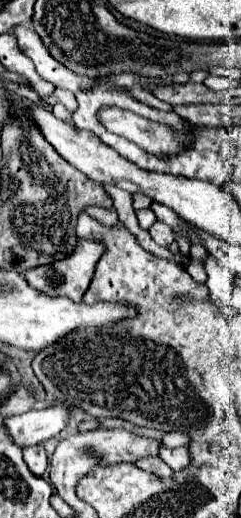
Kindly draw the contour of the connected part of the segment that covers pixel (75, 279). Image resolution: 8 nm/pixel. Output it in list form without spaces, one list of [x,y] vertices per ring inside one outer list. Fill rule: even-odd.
[[[81,239],[79,249],[73,255],[51,265],[29,269],[25,273],[25,279],[27,283],[31,283],[31,287],[43,291],[45,295],[51,297],[63,295],[79,303],[91,283],[95,265],[101,259],[101,255],[103,247],[99,247],[99,243]]]

